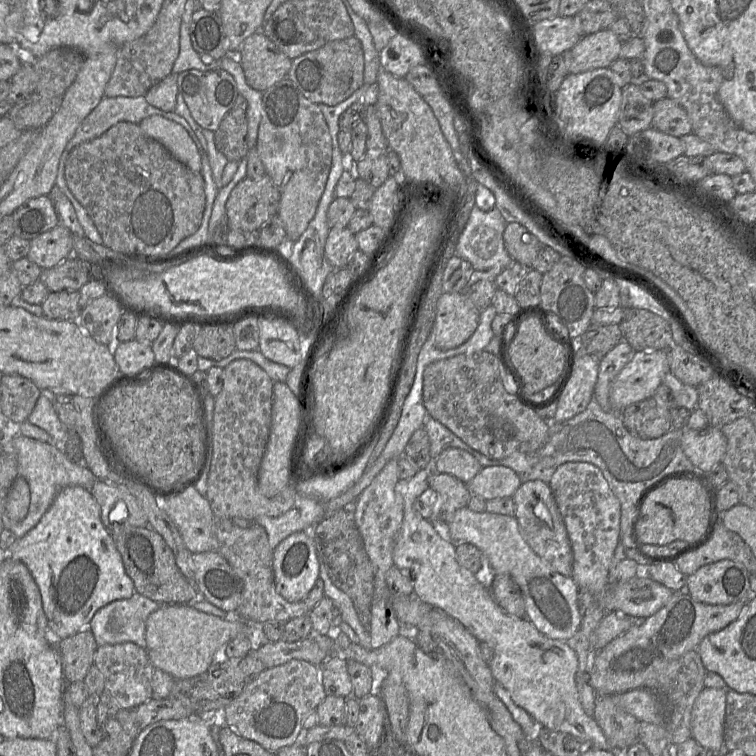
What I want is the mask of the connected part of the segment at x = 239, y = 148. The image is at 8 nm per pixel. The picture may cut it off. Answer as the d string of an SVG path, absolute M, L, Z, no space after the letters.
M229 112L214 131L215 143L228 161L239 162L247 158L249 147L247 144L247 117L234 116Z

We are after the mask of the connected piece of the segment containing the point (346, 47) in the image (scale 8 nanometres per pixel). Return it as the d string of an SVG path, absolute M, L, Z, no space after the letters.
M355 37L334 40L292 60L287 79L315 104L335 106L346 100L364 83L364 55L361 42Z

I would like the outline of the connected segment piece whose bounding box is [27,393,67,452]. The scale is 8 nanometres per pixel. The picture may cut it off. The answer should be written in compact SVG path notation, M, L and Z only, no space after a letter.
M41 393L35 407L28 416L27 421L46 431L52 444L63 452L63 445L66 442L67 429L59 420L49 399Z

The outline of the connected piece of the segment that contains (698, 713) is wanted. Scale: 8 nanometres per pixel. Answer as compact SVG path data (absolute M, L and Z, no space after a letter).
M704 687L691 712L691 737L709 753L718 754L724 744L726 696L729 689Z

